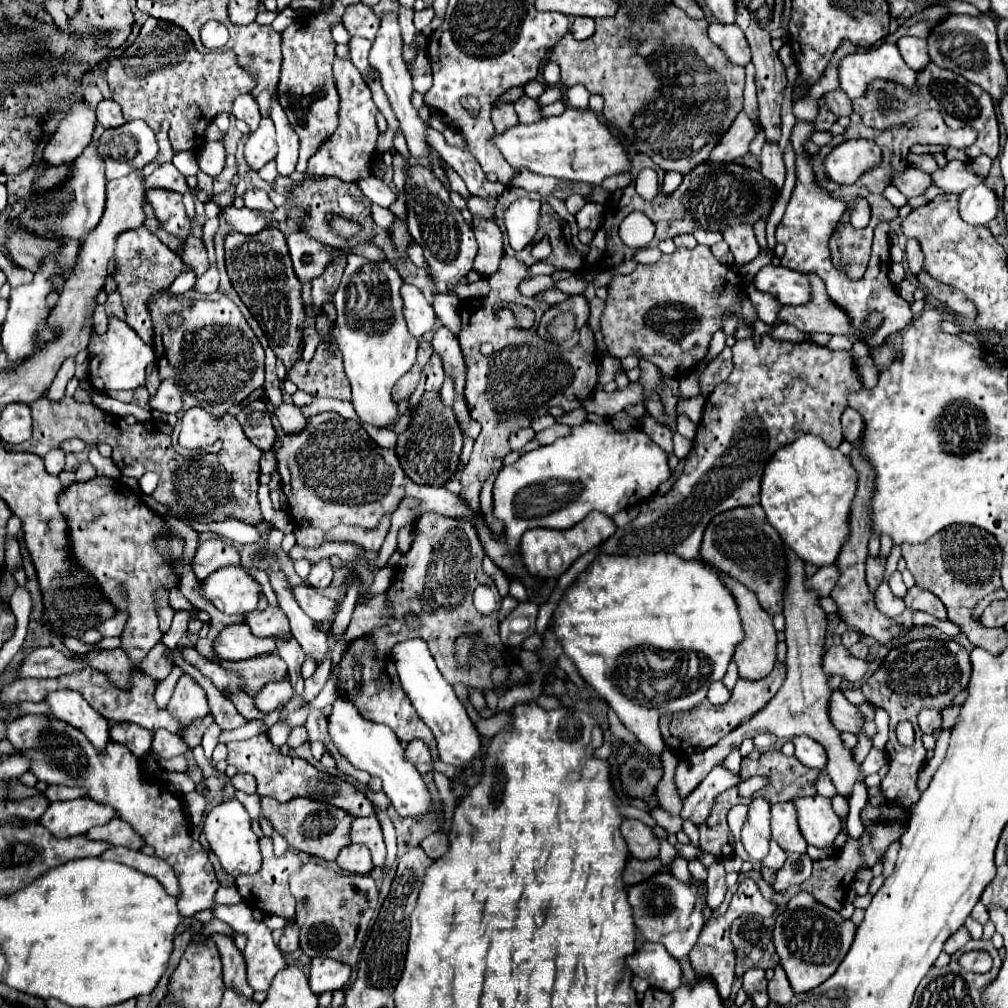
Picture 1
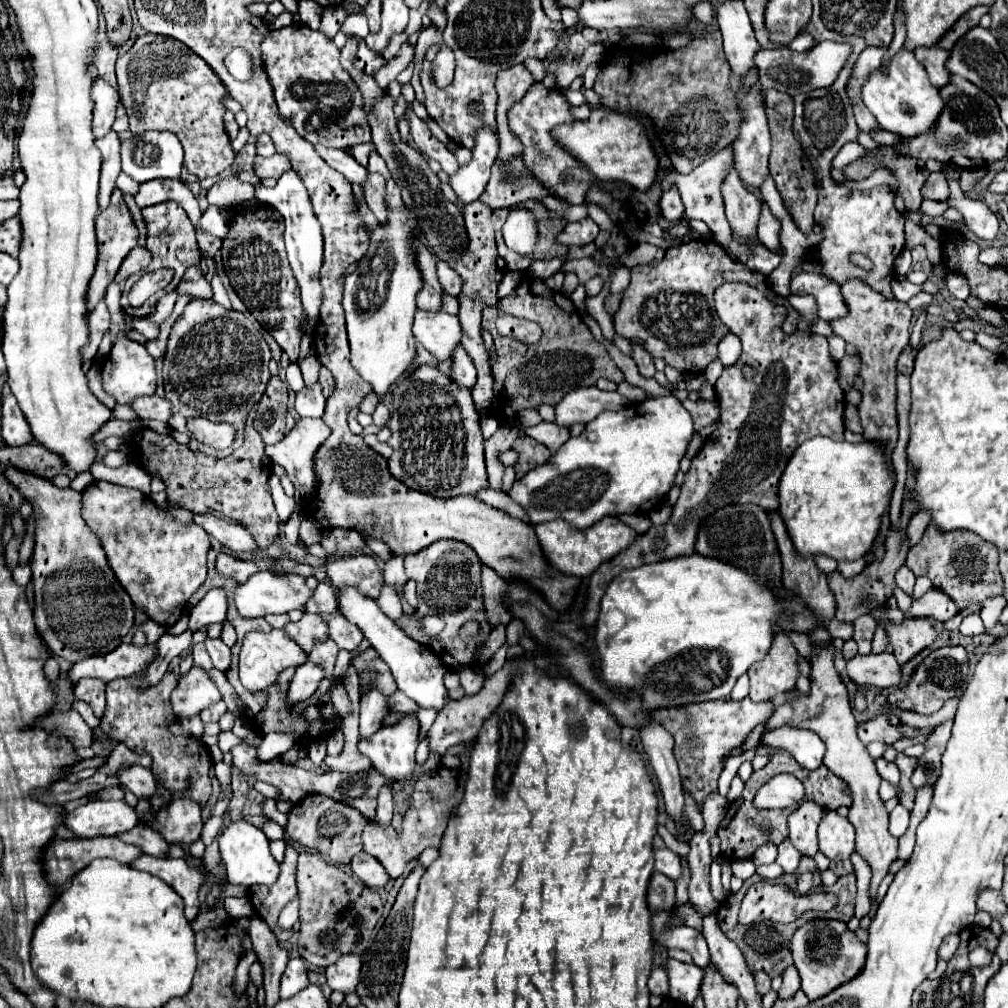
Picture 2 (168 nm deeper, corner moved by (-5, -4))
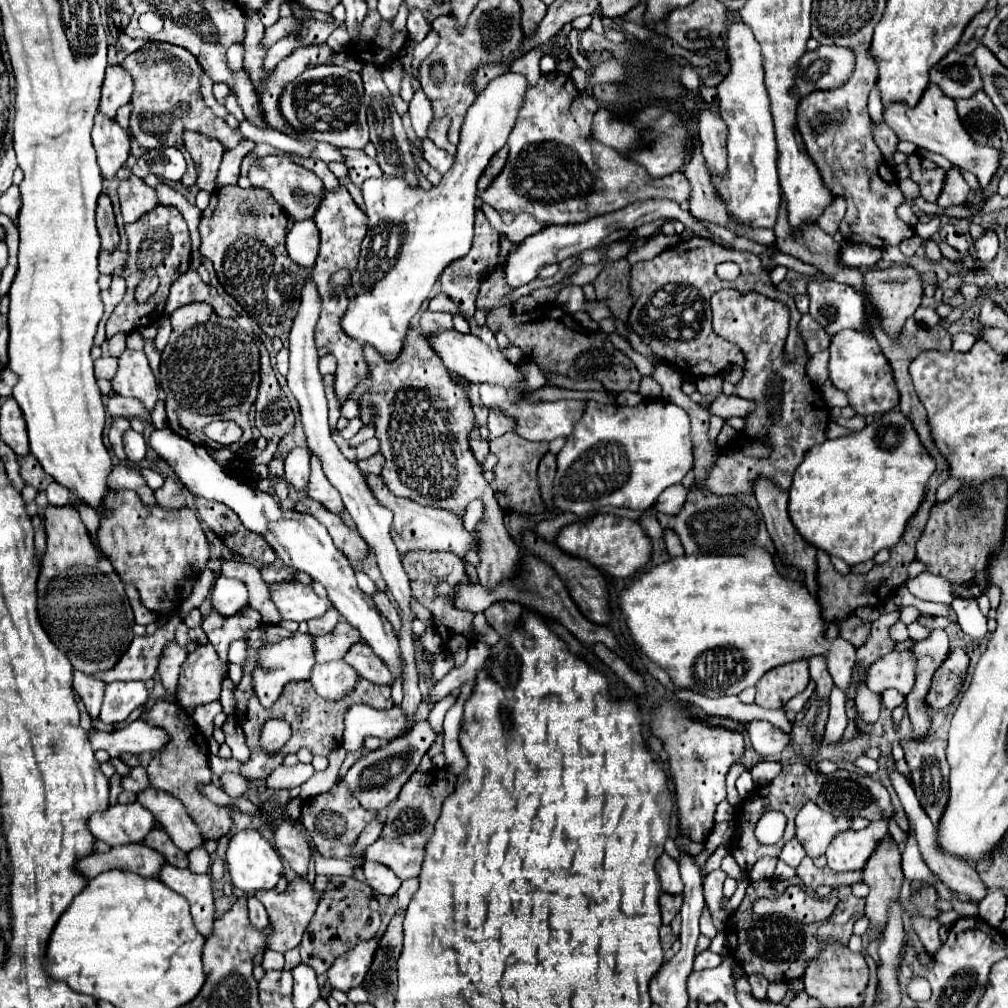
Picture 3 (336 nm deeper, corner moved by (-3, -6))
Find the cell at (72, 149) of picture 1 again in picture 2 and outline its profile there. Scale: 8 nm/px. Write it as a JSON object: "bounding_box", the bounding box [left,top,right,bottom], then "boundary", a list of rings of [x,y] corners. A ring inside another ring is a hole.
{"bounding_box":[92,77,120,137],"boundary":[[[102,77],[92,87],[92,97],[94,97],[94,121],[92,121],[92,131],[96,137],[104,137],[114,123],[116,117],[116,107],[120,103],[118,91]]]}

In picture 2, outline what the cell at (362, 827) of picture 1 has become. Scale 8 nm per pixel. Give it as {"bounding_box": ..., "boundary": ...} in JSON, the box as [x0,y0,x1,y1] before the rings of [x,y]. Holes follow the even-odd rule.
{"bounding_box":[362,767,466,879],"boundary":[[[438,767],[434,773],[424,771],[414,781],[414,789],[412,789],[412,795],[410,795],[410,805],[408,805],[406,817],[402,821],[400,835],[396,833],[396,829],[392,825],[390,827],[380,827],[380,825],[368,823],[364,833],[362,833],[364,851],[370,853],[372,857],[376,857],[384,865],[384,869],[390,873],[392,879],[400,877],[404,873],[406,863],[418,859],[418,855],[426,847],[440,847],[442,833],[446,829],[450,811],[462,801],[464,783],[466,783],[466,773],[462,769]],[[416,803],[418,803],[418,807],[416,807]]]}

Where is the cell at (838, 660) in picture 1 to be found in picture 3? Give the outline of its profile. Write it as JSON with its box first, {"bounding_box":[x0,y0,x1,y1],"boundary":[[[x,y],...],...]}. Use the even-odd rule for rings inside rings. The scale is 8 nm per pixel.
{"bounding_box":[866,651,914,695],"boundary":[[[892,651],[866,669],[866,687],[874,693],[898,689],[902,695],[914,687],[914,655],[910,651]]]}

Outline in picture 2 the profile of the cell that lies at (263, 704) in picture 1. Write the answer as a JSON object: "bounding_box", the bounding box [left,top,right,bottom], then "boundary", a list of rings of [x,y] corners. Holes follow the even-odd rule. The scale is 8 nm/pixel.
{"bounding_box":[288,661,324,705],"boundary":[[[312,661],[300,665],[288,689],[288,701],[294,705],[294,703],[310,699],[322,679],[324,679],[324,669],[320,665],[314,665]]]}

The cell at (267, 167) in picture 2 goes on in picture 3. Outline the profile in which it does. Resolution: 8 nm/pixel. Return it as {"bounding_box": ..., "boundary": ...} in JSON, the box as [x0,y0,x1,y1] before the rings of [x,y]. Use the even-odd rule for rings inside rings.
{"bounding_box":[248,157,322,219],"boundary":[[[278,157],[276,163],[272,165],[254,165],[250,167],[248,171],[248,177],[252,181],[254,187],[262,187],[262,189],[268,189],[276,203],[288,211],[294,219],[306,219],[306,217],[312,217],[312,211],[316,211],[316,203],[320,203],[320,187],[322,187],[322,181],[308,169],[296,165],[294,161],[290,161],[288,157]]]}

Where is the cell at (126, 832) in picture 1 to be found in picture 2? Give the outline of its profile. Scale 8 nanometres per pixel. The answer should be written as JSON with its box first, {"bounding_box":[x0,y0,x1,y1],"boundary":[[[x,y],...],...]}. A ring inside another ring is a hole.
{"bounding_box":[118,825,168,857],"boundary":[[[136,825],[134,829],[118,835],[124,843],[130,843],[130,845],[136,845],[140,847],[146,855],[154,855],[154,857],[166,857],[168,855],[168,843],[166,839],[152,827],[148,825]]]}

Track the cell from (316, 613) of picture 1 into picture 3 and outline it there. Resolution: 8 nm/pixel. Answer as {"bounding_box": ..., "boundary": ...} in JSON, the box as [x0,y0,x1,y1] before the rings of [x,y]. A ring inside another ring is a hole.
{"bounding_box":[344,643,392,685],"boundary":[[[354,643],[346,655],[344,655],[344,661],[348,665],[352,665],[360,677],[372,681],[372,683],[378,683],[378,685],[390,685],[392,683],[392,677],[390,677],[390,671],[388,667],[382,663],[380,657],[376,657],[372,653],[372,649],[366,645],[366,643]]]}

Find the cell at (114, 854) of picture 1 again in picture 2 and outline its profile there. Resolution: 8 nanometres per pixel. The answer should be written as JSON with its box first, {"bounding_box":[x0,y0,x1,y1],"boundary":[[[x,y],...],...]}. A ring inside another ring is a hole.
{"bounding_box":[132,855,204,921],"boundary":[[[142,855],[132,863],[134,869],[146,871],[154,877],[160,877],[184,899],[184,915],[188,921],[194,921],[200,911],[198,891],[204,883],[204,875],[198,869],[188,867],[184,859],[158,859],[152,855]]]}

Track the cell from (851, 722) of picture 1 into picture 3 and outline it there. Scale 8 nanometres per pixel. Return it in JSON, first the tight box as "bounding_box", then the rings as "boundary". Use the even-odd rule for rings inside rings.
{"bounding_box":[900,739,948,823],"boundary":[[[902,739],[900,741],[906,761],[910,763],[912,773],[912,785],[916,791],[916,797],[920,799],[920,805],[936,823],[940,819],[940,811],[944,811],[944,801],[948,801],[948,761],[946,761],[946,741],[944,739],[932,739],[932,741],[916,741],[916,739]]]}

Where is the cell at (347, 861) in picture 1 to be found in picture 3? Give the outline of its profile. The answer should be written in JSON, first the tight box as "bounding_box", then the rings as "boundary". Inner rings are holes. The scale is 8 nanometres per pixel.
{"bounding_box":[362,861,400,895],"boundary":[[[366,861],[362,865],[362,871],[364,871],[364,877],[366,877],[366,883],[380,895],[394,895],[400,887],[400,879],[394,875],[394,871],[390,871],[388,867],[380,865],[380,863],[374,863],[374,861]]]}

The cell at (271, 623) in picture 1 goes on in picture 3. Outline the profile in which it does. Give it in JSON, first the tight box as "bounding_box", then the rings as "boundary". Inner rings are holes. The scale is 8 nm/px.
{"bounding_box":[312,619,360,663],"boundary":[[[340,619],[332,633],[328,633],[328,635],[314,635],[312,637],[314,659],[316,659],[316,663],[342,659],[344,653],[348,651],[348,647],[352,643],[356,643],[356,641],[360,641],[358,631],[354,627],[350,627],[350,623]]]}

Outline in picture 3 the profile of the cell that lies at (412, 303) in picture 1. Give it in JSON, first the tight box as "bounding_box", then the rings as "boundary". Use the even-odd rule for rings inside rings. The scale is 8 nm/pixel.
{"bounding_box":[426,329,526,393],"boundary":[[[442,329],[438,333],[432,333],[426,337],[428,343],[432,345],[432,349],[436,351],[436,355],[444,361],[446,369],[470,383],[494,383],[494,385],[502,385],[502,387],[514,387],[518,385],[522,389],[522,393],[526,393],[524,385],[522,385],[522,373],[518,369],[516,363],[510,363],[500,351],[492,351],[486,343],[482,343],[478,337],[474,337],[472,333],[464,335],[456,329]]]}

